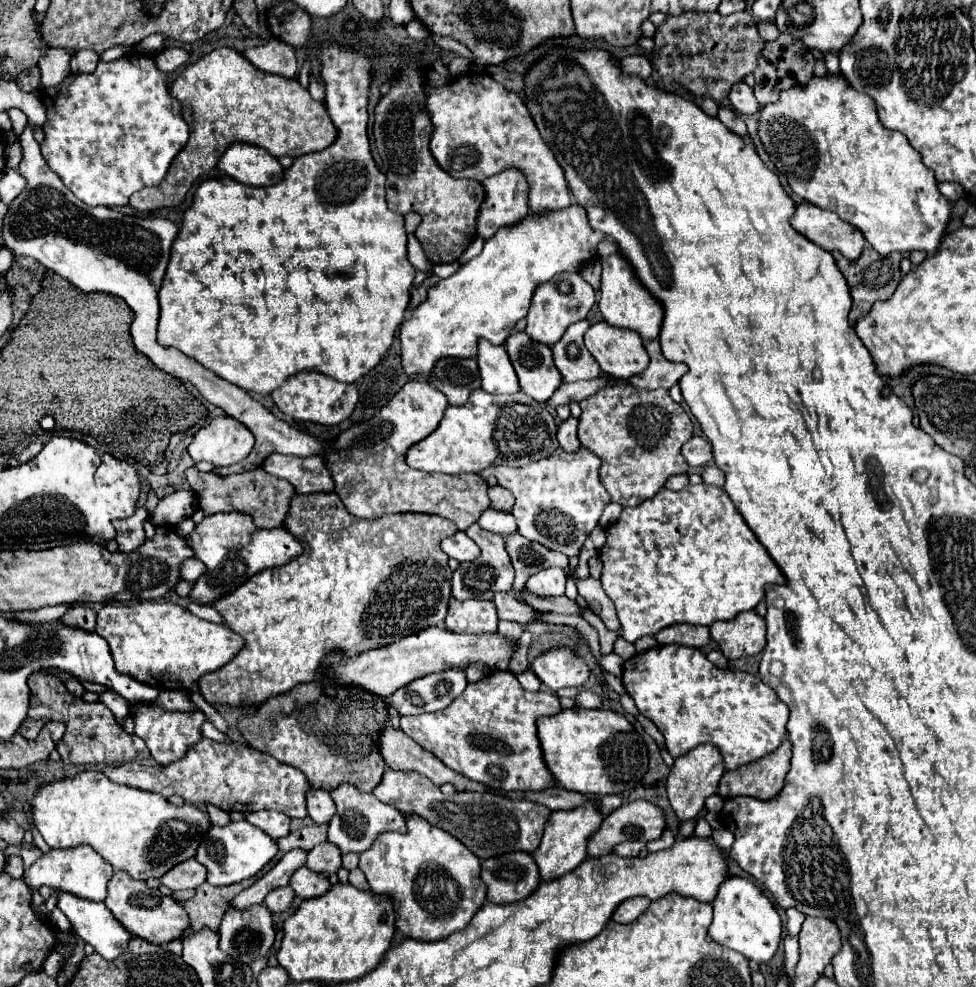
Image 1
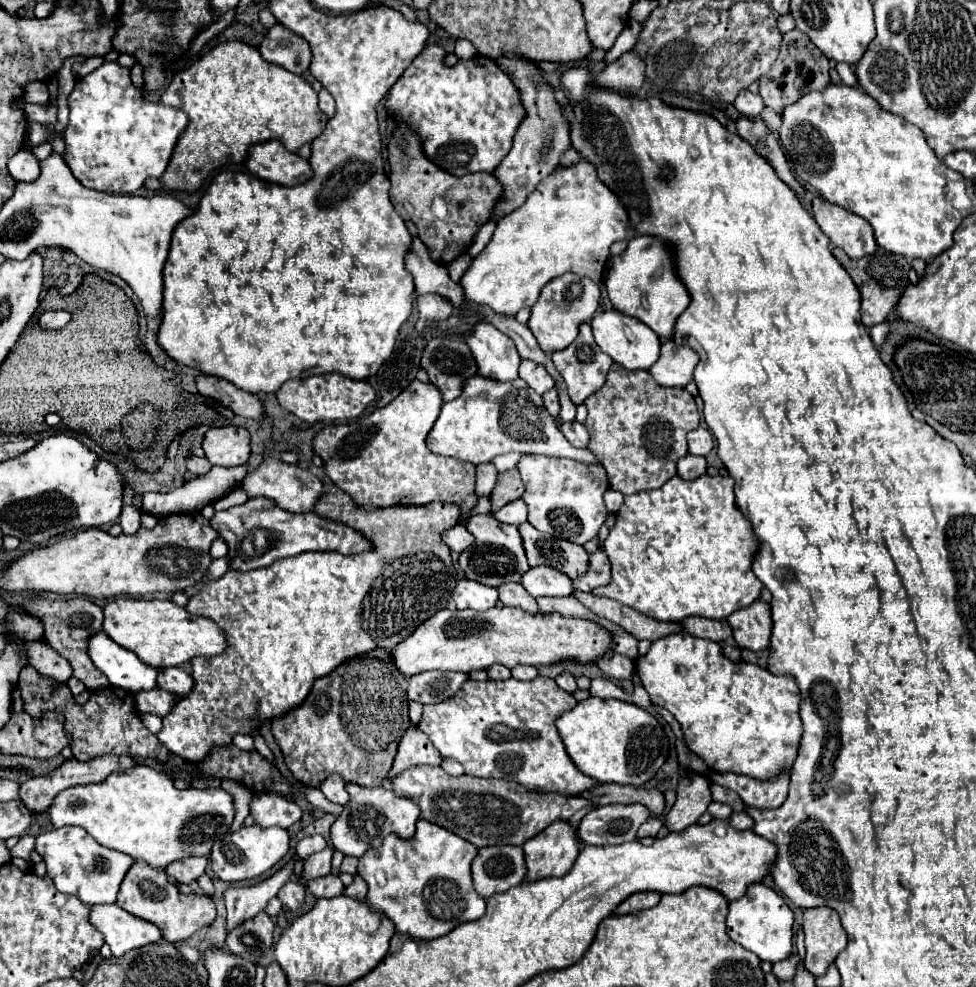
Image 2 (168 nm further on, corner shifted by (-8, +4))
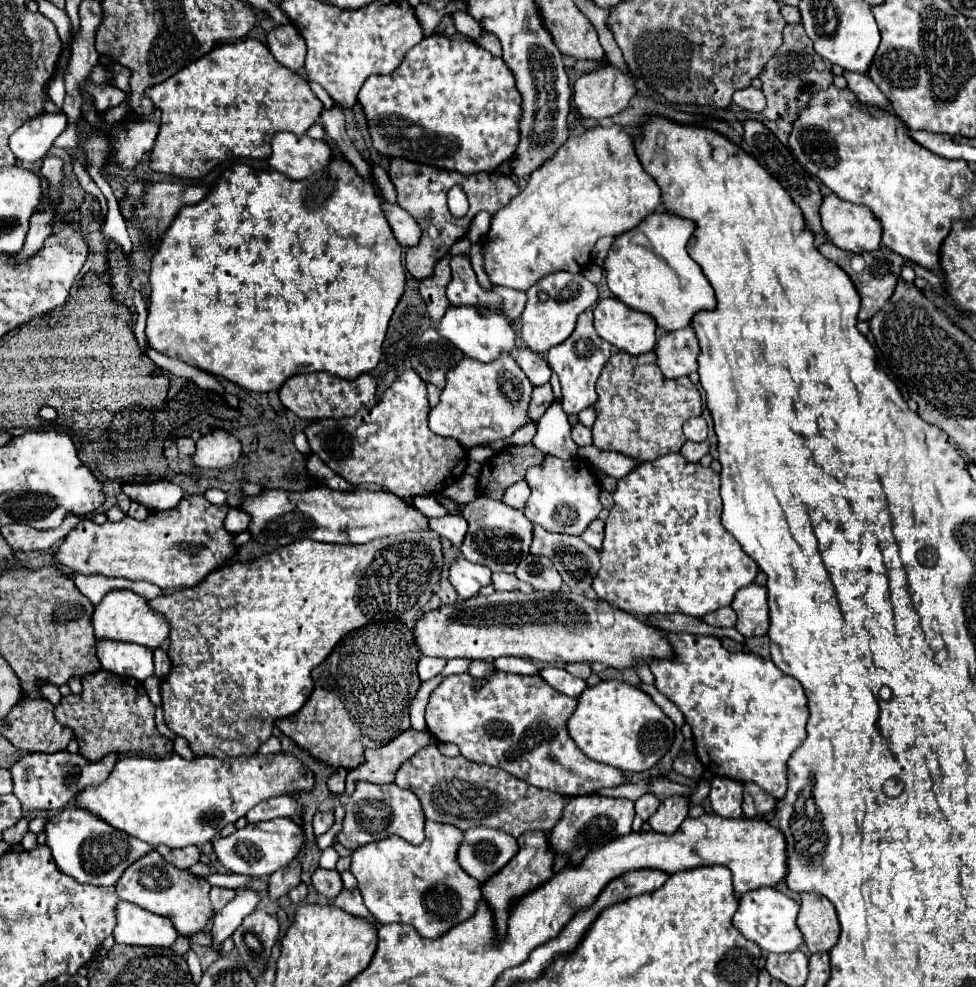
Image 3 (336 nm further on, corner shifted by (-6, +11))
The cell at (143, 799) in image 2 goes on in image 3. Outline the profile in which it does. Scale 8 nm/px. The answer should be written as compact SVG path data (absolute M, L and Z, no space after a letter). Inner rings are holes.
M177 753L169 757L141 757L141 755L123 755L111 775L99 783L91 785L75 797L79 809L91 811L111 827L137 837L153 847L167 845L169 849L183 849L187 845L201 847L209 843L213 837L221 833L221 829L229 823L235 823L243 817L249 809L257 803L275 797L275 795L289 795L293 791L309 791L315 779L309 771L301 767L301 763L293 755L277 753L277 755L253 755L253 757L239 757L219 761L215 757L195 757L193 761L185 761Z

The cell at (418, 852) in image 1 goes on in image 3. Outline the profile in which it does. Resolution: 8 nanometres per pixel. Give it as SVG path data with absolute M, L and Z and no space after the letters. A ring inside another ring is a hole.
M425 821L425 841L421 845L411 845L401 837L387 837L355 849L351 873L359 883L369 913L381 925L411 925L427 939L439 937L457 923L469 919L483 893L481 883L469 877L457 861L461 843L463 831L445 823Z

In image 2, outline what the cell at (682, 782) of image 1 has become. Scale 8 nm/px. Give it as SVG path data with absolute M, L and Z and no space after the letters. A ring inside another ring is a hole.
M689 772L677 786L677 800L673 808L665 814L663 826L669 832L683 832L687 826L695 824L699 816L711 804L709 780L701 774Z

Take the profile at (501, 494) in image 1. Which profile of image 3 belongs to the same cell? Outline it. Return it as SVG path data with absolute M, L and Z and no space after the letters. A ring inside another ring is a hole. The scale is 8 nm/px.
M531 443L517 447L511 445L499 451L499 455L491 457L481 467L479 493L485 497L501 499L507 487L521 481L525 477L525 471L539 461L543 461L543 453L537 451Z

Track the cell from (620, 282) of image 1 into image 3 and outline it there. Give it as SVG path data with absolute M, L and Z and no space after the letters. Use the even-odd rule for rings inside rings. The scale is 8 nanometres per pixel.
M651 213L635 229L615 237L615 243L605 257L611 293L625 305L651 315L665 331L683 329L691 323L693 313L715 307L713 287L687 253L691 233L691 221L667 213Z

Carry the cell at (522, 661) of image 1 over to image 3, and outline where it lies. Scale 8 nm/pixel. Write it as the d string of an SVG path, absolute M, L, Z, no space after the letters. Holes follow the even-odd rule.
M493 573L493 587L495 591L523 591L523 593L531 593L533 587L519 581L515 575L509 573Z

